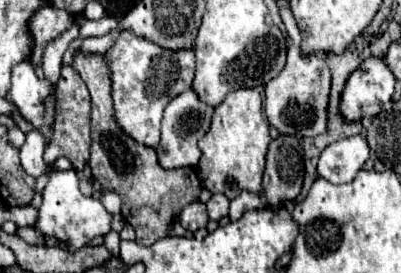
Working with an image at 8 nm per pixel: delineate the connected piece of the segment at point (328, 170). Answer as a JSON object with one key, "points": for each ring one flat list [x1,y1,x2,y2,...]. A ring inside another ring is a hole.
{"points":[[362,135,342,139,322,151,318,175,330,183,350,183,368,157,370,149]]}

